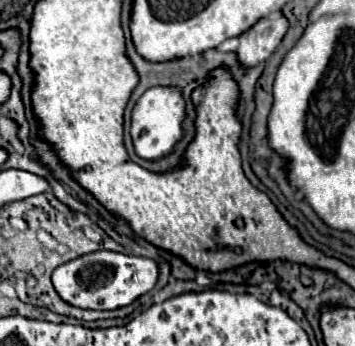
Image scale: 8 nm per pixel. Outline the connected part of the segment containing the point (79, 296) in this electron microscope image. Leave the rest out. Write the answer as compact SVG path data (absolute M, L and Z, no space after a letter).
M95 251L59 265L53 271L51 281L57 295L73 307L119 309L133 303L137 297L145 295L147 291L151 291L157 283L157 275L159 275L159 269L153 259L123 255L113 251Z

